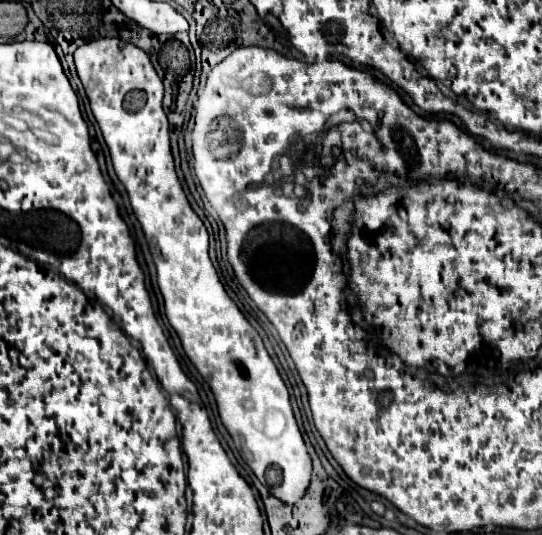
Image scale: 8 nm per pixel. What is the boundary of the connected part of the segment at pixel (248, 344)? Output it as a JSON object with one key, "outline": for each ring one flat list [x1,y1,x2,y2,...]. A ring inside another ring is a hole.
{"outline":[[100,38,94,42,82,44,74,52,74,62,76,62,78,76,84,84,86,96,90,100,92,114,110,148,110,158,112,158,116,176,128,192,130,206,142,226,148,248,152,252,152,260,158,272,158,286,164,296,164,308,166,308,170,326,176,330,186,356,190,358,190,362,196,366,200,376,206,380,206,384,214,392,220,420,224,428,230,432,238,452,242,450,240,456,244,458,244,462,252,468,256,478,262,484,266,484,268,490,276,498,280,498,286,504,300,500,310,484,312,460,308,456,306,444,294,420,288,388,282,382,270,354,266,352,260,334,254,330,254,326,246,320,246,316,238,310,238,306,226,294,216,274,216,268,212,266,212,260,208,256,208,230,204,222,196,216,196,212,190,208,188,198,180,186,172,150,170,150,168,118,162,110,164,84,160,76,156,74,148,54,142,48,120,38],[270,466,280,468,282,478,266,480,266,470]]}

